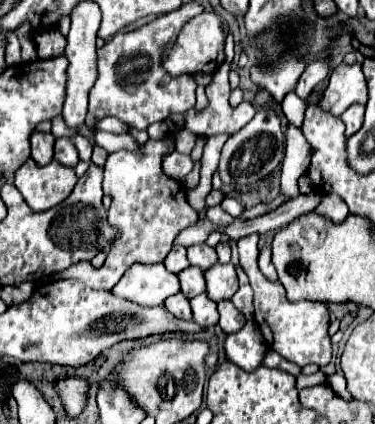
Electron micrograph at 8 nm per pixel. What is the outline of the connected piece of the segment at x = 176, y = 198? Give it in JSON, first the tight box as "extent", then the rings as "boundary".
{"extent":[55,141,197,289],"boundary":[[[147,141],[141,145],[141,155],[129,151],[117,151],[107,157],[105,163],[105,179],[103,179],[103,193],[113,199],[109,207],[109,225],[117,231],[117,237],[111,241],[111,249],[107,253],[105,263],[95,269],[87,261],[79,261],[65,271],[55,273],[55,277],[73,277],[85,281],[87,287],[97,289],[111,289],[121,275],[131,267],[135,261],[139,263],[161,263],[165,253],[171,251],[175,237],[195,225],[197,211],[187,203],[185,189],[179,181],[169,179],[161,171],[161,157],[175,149],[173,141]]]}

